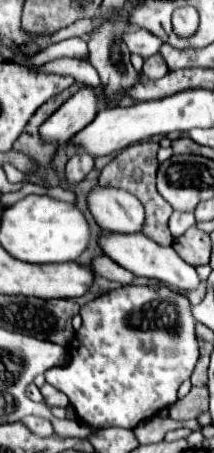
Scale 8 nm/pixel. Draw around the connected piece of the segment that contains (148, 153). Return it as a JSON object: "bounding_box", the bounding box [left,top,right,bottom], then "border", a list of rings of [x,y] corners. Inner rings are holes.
{"bounding_box":[99,140,173,246],"border":[[[153,140],[147,142],[139,142],[133,144],[131,148],[125,148],[123,152],[119,152],[99,174],[99,184],[103,186],[115,186],[115,188],[123,188],[127,192],[131,192],[133,196],[139,198],[139,202],[145,208],[145,222],[143,222],[143,234],[151,240],[155,240],[161,246],[171,246],[173,244],[173,236],[169,234],[169,216],[173,212],[173,208],[169,206],[169,202],[165,202],[165,198],[157,192],[155,188],[155,176],[157,176],[157,168],[159,168],[159,160],[157,160],[157,150],[159,144]]]}

